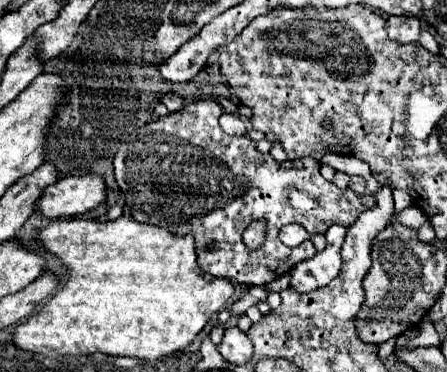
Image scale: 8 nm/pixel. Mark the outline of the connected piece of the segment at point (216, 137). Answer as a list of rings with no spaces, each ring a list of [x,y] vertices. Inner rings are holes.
[[[215,100],[189,102],[183,110],[173,112],[167,118],[157,118],[141,128],[141,132],[123,142],[115,154],[115,178],[125,196],[127,212],[139,222],[157,224],[173,230],[175,234],[195,234],[199,268],[203,272],[237,280],[247,286],[267,284],[293,270],[297,262],[313,258],[315,254],[311,240],[305,240],[297,248],[287,248],[279,240],[279,230],[285,224],[297,222],[309,234],[325,234],[333,224],[349,228],[363,210],[375,206],[375,198],[371,198],[371,194],[355,194],[351,188],[341,190],[333,182],[327,182],[319,172],[321,164],[313,158],[277,162],[271,154],[261,154],[253,140],[225,134],[219,126],[221,114],[223,108]],[[259,216],[267,218],[267,238],[259,250],[251,252],[243,244],[241,234]]]

